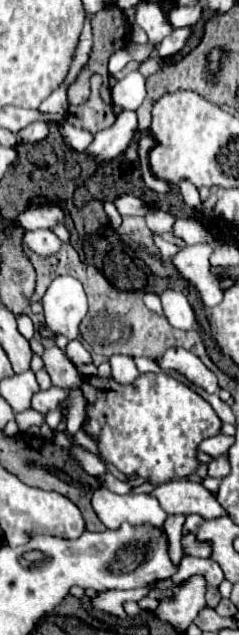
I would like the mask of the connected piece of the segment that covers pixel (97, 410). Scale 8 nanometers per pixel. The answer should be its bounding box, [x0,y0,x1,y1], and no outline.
[41,346,221,484]

